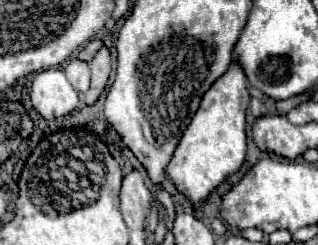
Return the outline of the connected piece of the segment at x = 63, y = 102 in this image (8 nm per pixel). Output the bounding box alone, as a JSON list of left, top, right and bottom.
[31,69,79,117]

